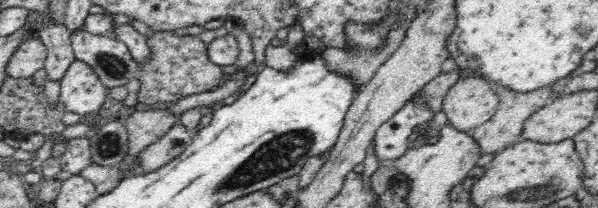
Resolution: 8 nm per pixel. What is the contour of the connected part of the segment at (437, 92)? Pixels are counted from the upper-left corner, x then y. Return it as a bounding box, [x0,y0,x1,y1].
[411,67,463,113]

